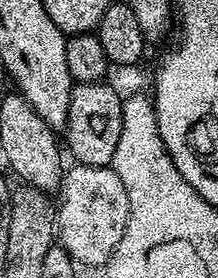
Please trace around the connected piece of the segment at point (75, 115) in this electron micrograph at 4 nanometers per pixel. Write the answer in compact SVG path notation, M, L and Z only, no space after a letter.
M103 82L100 84L75 84L74 89L72 90L72 102L68 102L68 122L64 129L64 135L66 135L66 140L64 136L64 144L68 149L70 147L70 152L75 157L73 158L77 163L87 164L93 168L104 168L110 165L113 165L114 155L116 154L116 142L120 142L120 126L122 125L122 102L123 97L121 95L117 96L112 89L109 88L109 83Z

